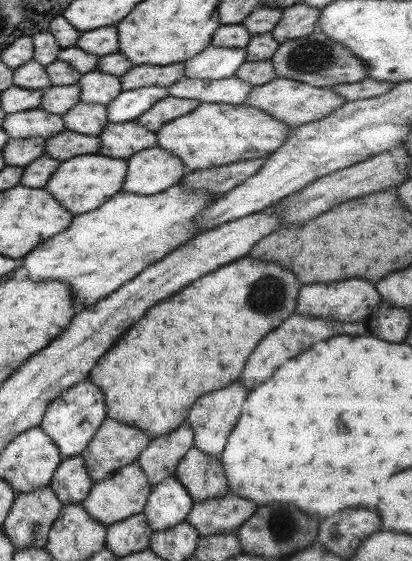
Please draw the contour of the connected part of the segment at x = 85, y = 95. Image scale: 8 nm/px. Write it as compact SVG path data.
M96 70L80 76L80 102L107 105L122 91L120 77Z

